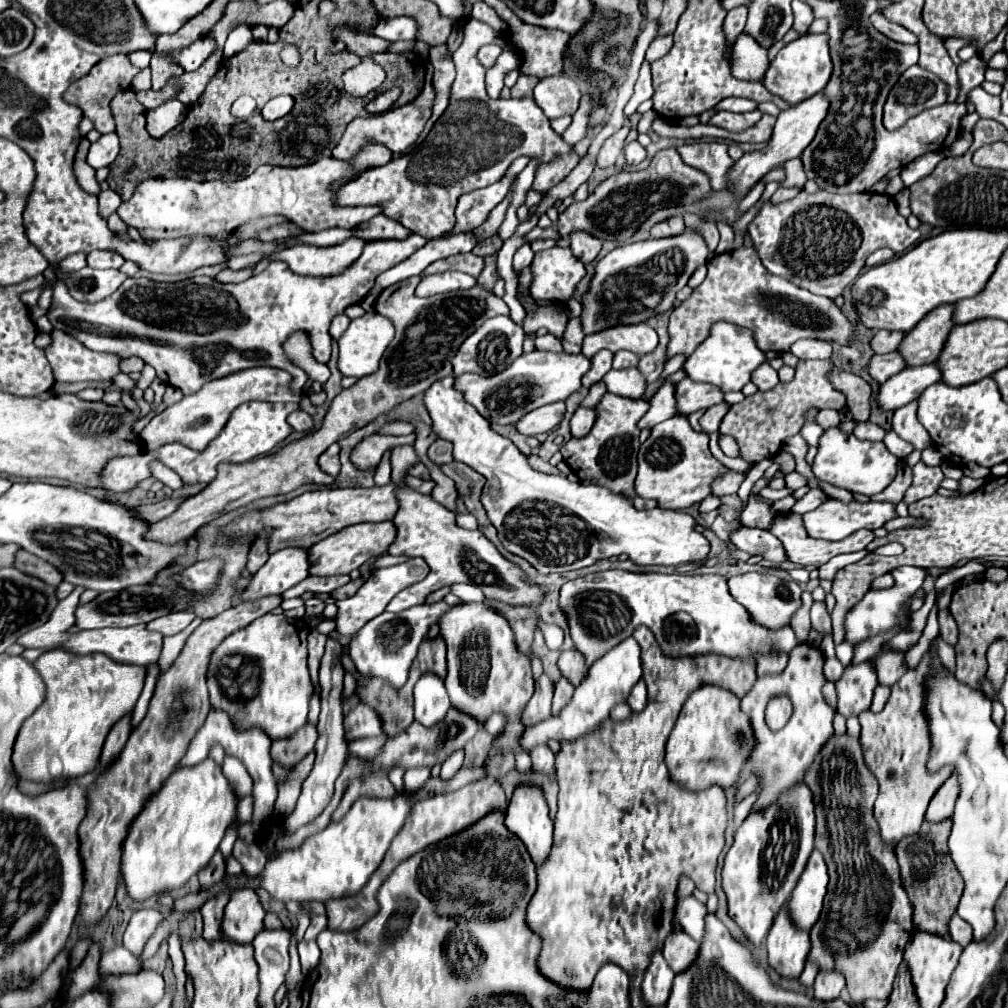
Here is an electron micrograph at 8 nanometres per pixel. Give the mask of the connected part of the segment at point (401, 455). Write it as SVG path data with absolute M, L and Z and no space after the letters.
M398 446L392 450L390 464L392 464L392 480L400 482L406 476L406 470L418 462L414 446Z

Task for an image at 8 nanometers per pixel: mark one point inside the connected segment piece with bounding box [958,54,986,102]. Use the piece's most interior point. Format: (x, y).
(971, 72)

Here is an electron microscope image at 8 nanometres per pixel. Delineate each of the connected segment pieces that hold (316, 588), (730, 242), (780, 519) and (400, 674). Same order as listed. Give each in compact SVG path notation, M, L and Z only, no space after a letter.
M349 575L334 576L334 578L312 578L308 576L306 580L302 580L298 586L286 590L282 594L282 600L288 600L288 598L294 598L294 596L302 596L304 592L332 592L336 588L345 585L350 581Z
M720 222L718 224L718 230L720 230L720 244L718 244L716 252L720 254L720 252L726 252L726 250L732 250L734 248L734 234L728 228L728 224L726 222Z
M792 510L786 512L786 514L776 514L774 520L772 520L772 526L770 526L770 532L784 544L784 550L786 550L788 560L792 560L798 566L814 566L814 568L820 568L822 564L826 564L830 558L834 558L838 554L864 550L874 540L874 532L868 532L868 530L854 532L852 536L846 536L844 540L838 540L838 542L832 542L832 540L816 540L816 538L812 538L812 536L808 536L804 532L802 514L796 514Z
M446 602L438 604L422 604L414 606L410 610L390 614L382 612L380 616L372 618L368 624L360 628L356 638L350 640L350 658L356 664L356 668L372 678L384 678L394 688L400 688L408 678L408 668L416 656L418 644L428 634L430 624L434 624L444 612L448 612L450 606Z

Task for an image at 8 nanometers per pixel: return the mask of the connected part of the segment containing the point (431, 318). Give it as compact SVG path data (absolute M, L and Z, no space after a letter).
M416 276L382 290L376 302L376 312L392 320L396 336L386 348L380 360L380 368L374 374L360 378L354 386L342 390L332 400L320 428L314 428L304 438L294 440L268 456L260 456L244 464L222 462L218 466L218 476L202 492L186 498L172 516L154 522L148 530L148 538L172 544L184 538L192 538L200 526L258 498L288 494L302 484L332 484L334 478L318 468L318 456L330 444L340 442L354 430L376 420L380 414L388 414L400 402L422 394L426 388L430 388L432 382L452 374L452 358L462 340L468 338L472 330L476 330L484 320L498 314L508 314L508 306L504 304L504 300L488 292L486 288L480 288L480 284L472 286L470 290L456 290L432 298L416 298L414 288Z

